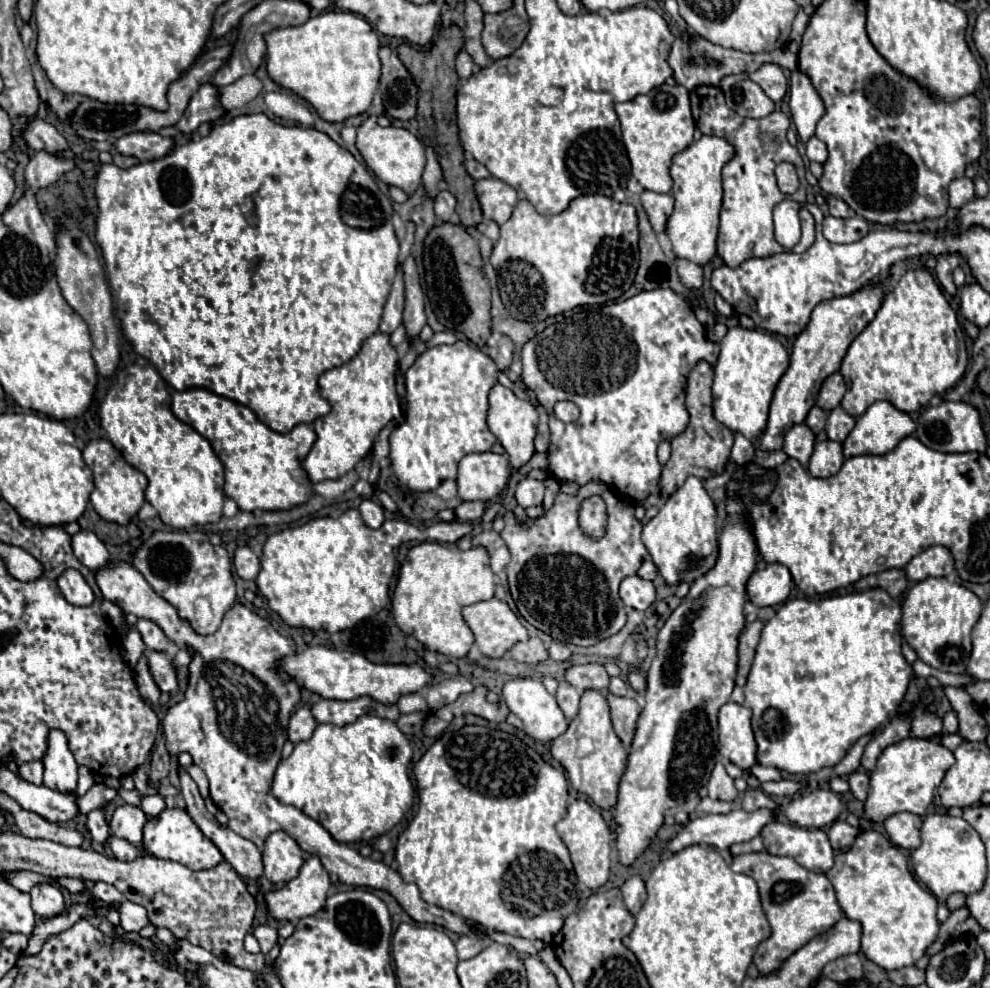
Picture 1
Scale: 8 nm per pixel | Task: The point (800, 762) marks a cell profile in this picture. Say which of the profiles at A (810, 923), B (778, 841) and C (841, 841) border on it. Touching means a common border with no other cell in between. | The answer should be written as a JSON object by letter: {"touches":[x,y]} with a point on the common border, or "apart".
{"A":"apart","B":"apart","C":"apart"}

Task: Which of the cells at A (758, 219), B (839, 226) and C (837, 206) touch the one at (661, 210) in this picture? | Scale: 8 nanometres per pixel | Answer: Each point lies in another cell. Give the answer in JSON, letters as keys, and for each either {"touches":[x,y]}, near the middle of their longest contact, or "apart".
{"A":"apart","B":"apart","C":"apart"}

